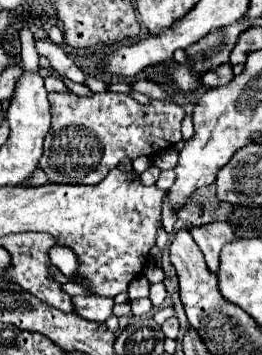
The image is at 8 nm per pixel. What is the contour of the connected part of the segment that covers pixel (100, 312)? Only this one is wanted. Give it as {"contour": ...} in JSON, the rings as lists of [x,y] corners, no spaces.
{"contour":[[[78,295],[72,297],[72,305],[74,305],[74,313],[80,315],[82,319],[104,323],[112,315],[114,299],[100,297],[100,295],[86,295],[86,297]]]}

